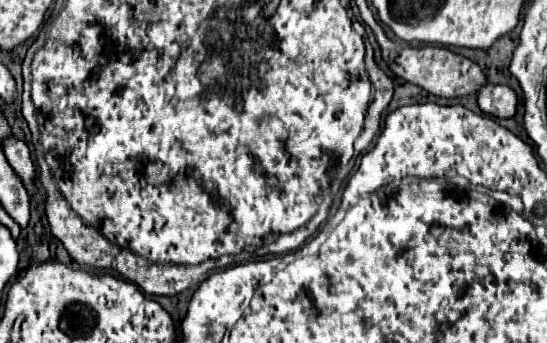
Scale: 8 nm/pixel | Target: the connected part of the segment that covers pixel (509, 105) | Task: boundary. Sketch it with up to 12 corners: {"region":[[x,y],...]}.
{"region":[[487,83],[477,93],[481,111],[511,119],[517,95],[507,85]]}

